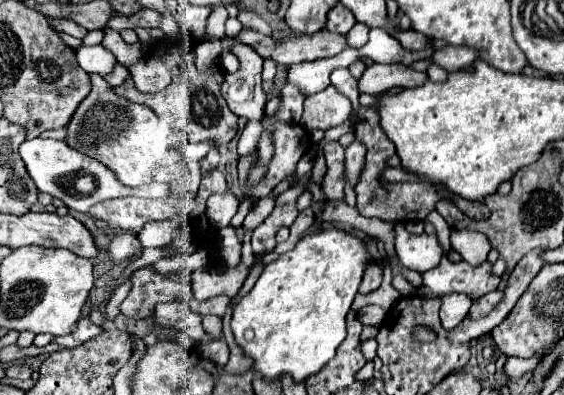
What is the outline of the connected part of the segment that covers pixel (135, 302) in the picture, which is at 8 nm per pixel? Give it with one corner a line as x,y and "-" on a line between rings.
143,267
143,269
137,269
137,271
133,273
133,289
129,291
127,299
123,301
121,313
127,315
129,319
147,319
147,317
153,313
153,309
155,309
157,303
163,303
163,301
185,301
193,311
197,311
197,313
201,313
201,315
213,313
213,315
223,317
229,299
227,299
227,297
217,297
217,299
219,299
217,303
213,303
213,299
201,303
201,301
197,301
197,299
193,297
191,283
189,283
187,277
181,277
181,275
175,275
175,273
173,273
173,275
169,275
169,281
167,281
167,275
159,275
159,273
153,271
151,267

